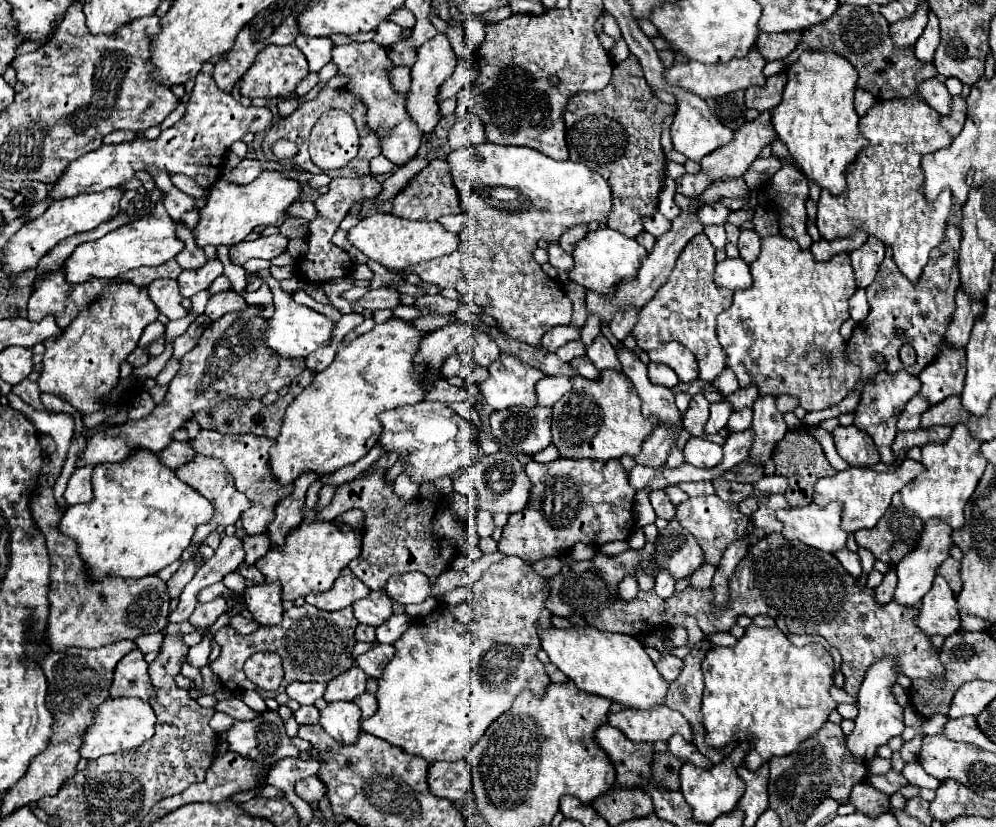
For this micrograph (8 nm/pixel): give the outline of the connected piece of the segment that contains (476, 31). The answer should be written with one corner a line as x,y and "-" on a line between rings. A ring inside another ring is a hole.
471,18
471,20
465,20
463,22
465,26
465,42
467,42
467,48
471,52
475,52
475,48
481,44
481,40
485,38
485,32
483,32
483,22
477,20
477,18

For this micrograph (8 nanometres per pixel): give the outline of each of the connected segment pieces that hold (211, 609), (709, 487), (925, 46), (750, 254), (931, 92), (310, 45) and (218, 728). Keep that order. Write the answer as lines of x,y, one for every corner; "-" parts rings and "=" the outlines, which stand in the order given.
217,596
213,602
207,602
207,604
197,604
195,612
189,616
189,622
199,630
203,632
205,628
209,628
211,624
215,624
215,620
227,612
227,604
221,596
=
681,482
679,488
687,492
689,496
705,496
705,494
715,494
715,488
711,482
=
929,12
929,22
915,44
915,56
921,62
933,62
933,52
939,44
939,20
933,12
=
741,230
741,238
739,238
739,252
741,258
751,266
761,252
761,238
753,232
753,230
=
935,78
923,82
919,88
917,88
917,94
921,100
925,100
931,108
935,108
939,114
947,114
949,106
951,106
951,94
947,92
945,84
937,82
=
299,34
299,36
295,38
295,46
305,54
311,72
319,72
319,70
331,60
333,42
331,42
329,38
325,38
325,36
313,38
313,36
=
215,712
215,716
211,718
211,728
215,730
215,732
225,732
227,730
227,726
231,726
231,718
227,716
227,714
223,714
223,712

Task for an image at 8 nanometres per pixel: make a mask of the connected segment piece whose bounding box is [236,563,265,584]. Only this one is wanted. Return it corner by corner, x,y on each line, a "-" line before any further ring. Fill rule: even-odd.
242,563
238,569
237,573
242,575
245,579
252,580
256,584
262,584
265,582
263,574
255,566
246,566
245,563

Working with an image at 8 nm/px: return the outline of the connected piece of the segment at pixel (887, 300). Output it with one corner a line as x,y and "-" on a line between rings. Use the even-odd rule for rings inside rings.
949,224
947,226
947,240
941,242
939,248
935,248
931,252
931,262
929,262
927,270
923,270
923,278
919,278
919,286
911,286
911,282
907,282
907,278
903,278
903,274
899,274
899,270
895,270
891,250
887,250
885,260
881,262
875,280
867,286
867,300
871,304
871,312
863,322
859,322
855,326
853,336
847,342
849,360
863,370
859,386
843,402
839,402
839,406
831,406
831,408
821,410
821,412
809,412
805,416
805,422
815,422
815,426
819,426
827,418
837,418
841,414
853,414
859,406
863,386
871,378
875,378
877,372
881,370
873,360
873,356
877,352
885,356
889,374
897,374
901,370
907,370
909,374
917,376
925,366
929,366
937,358
937,354
943,348
943,338
945,338
945,332
949,328
951,316
955,312
955,294
961,286
959,270
957,270
959,244
961,244
961,230
957,226
-
895,328
903,328
905,334
897,336
893,332
-
903,344
913,346
913,350
917,354
917,362
911,368
903,366
901,360
899,360
899,348

